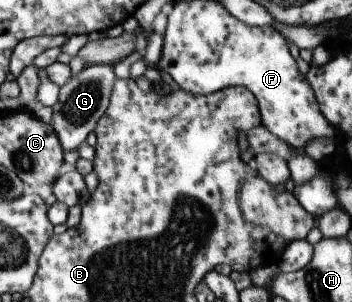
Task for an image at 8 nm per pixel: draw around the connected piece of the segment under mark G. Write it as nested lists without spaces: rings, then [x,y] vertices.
[[[85,65],[78,75],[73,75],[67,85],[62,86],[58,102],[52,107],[51,124],[56,128],[65,151],[80,151],[89,133],[94,133],[100,119],[105,117],[111,103],[117,75],[112,65]]]

